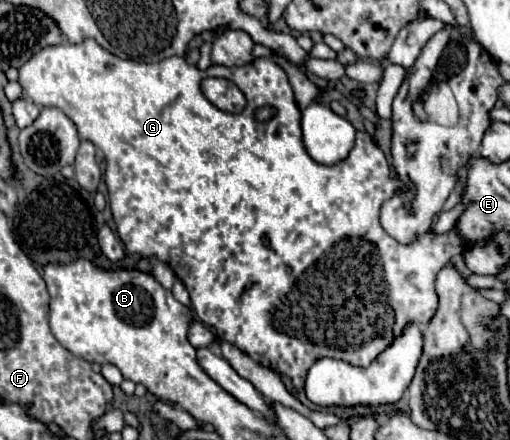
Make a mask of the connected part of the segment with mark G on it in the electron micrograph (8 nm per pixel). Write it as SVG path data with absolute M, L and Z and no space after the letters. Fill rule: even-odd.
M84 39L82 43L60 43L52 45L48 49L42 49L36 53L36 57L30 57L28 63L24 63L18 69L18 83L22 85L22 93L28 95L38 107L58 107L62 109L76 125L80 139L92 141L96 147L104 151L106 161L106 185L110 195L110 207L114 215L114 223L118 229L118 235L124 243L124 247L130 253L140 253L144 257L156 255L166 265L172 265L176 277L186 285L194 311L198 319L210 327L216 329L218 339L228 341L242 349L248 357L258 361L264 367L270 367L278 371L280 375L286 375L292 379L294 387L304 387L304 375L308 367L320 359L320 357L334 357L344 359L352 365L368 367L396 337L402 333L402 329L410 321L428 323L438 307L438 295L434 291L436 273L454 257L464 253L464 239L458 235L456 229L450 229L448 233L434 235L426 233L424 237L414 239L410 245L400 245L396 239L392 239L380 225L380 207L386 199L390 199L398 189L402 189L402 183L396 177L390 177L388 161L382 153L382 149L370 139L366 131L360 131L356 135L354 149L346 157L346 161L338 165L320 165L310 159L310 155L304 149L302 143L302 129L300 129L300 109L294 101L292 87L288 83L288 77L284 69L270 61L268 57L258 57L252 63L244 67L222 67L222 65L210 65L206 71L200 71L192 65L188 65L182 57L168 57L158 63L138 63L120 59L112 53L108 53L104 47L100 47L94 39ZM206 77L226 77L232 81L246 97L246 107L242 113L226 113L220 111L216 105L212 105L204 93L200 91L200 83ZM262 105L272 105L278 109L276 117L260 123L254 119L254 111Z

